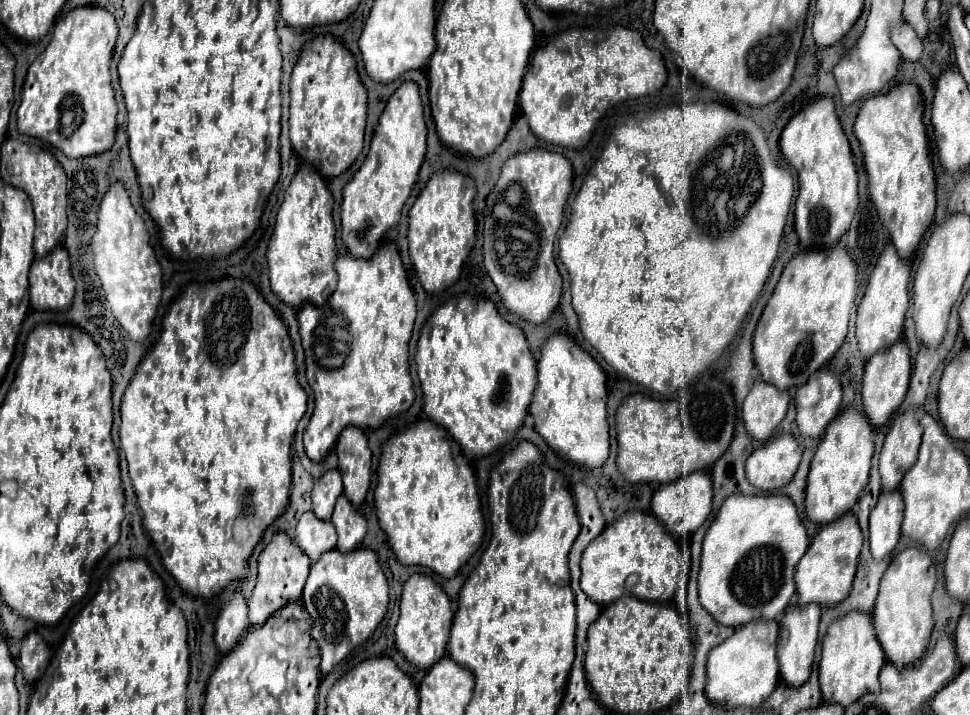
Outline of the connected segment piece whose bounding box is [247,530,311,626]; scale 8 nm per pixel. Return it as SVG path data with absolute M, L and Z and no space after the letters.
M275 532L271 542L263 548L257 564L257 584L253 588L253 594L249 598L249 622L253 626L263 624L275 610L285 606L287 602L301 600L301 592L305 586L305 580L309 576L311 560L297 548L297 544L283 532Z

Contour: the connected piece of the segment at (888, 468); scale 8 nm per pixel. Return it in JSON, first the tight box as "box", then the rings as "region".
{"box":[879,408,923,490],"region":[[[909,408],[907,412],[895,416],[879,458],[879,474],[883,490],[899,488],[903,474],[917,460],[919,444],[921,444],[923,428],[919,426],[917,408]]]}

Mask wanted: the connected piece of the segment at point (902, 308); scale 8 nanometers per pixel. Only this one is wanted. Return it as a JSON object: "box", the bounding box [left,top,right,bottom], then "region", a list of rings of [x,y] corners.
{"box":[857,244,911,360],"region":[[[885,244],[875,270],[869,276],[869,284],[865,288],[865,296],[857,308],[857,342],[863,358],[867,360],[879,348],[895,344],[903,334],[903,320],[909,306],[909,278],[911,278],[911,262],[901,258],[893,244]]]}

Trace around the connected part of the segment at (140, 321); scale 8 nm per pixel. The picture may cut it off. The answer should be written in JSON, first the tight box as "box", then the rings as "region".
{"box":[89,182,163,342],"region":[[[123,182],[111,184],[99,204],[97,232],[91,238],[89,252],[93,258],[97,280],[101,284],[101,292],[105,294],[103,302],[109,306],[119,326],[129,336],[133,336],[133,340],[143,342],[151,332],[151,322],[161,300],[163,276],[151,248],[151,236],[141,216],[133,210],[129,192]]]}

